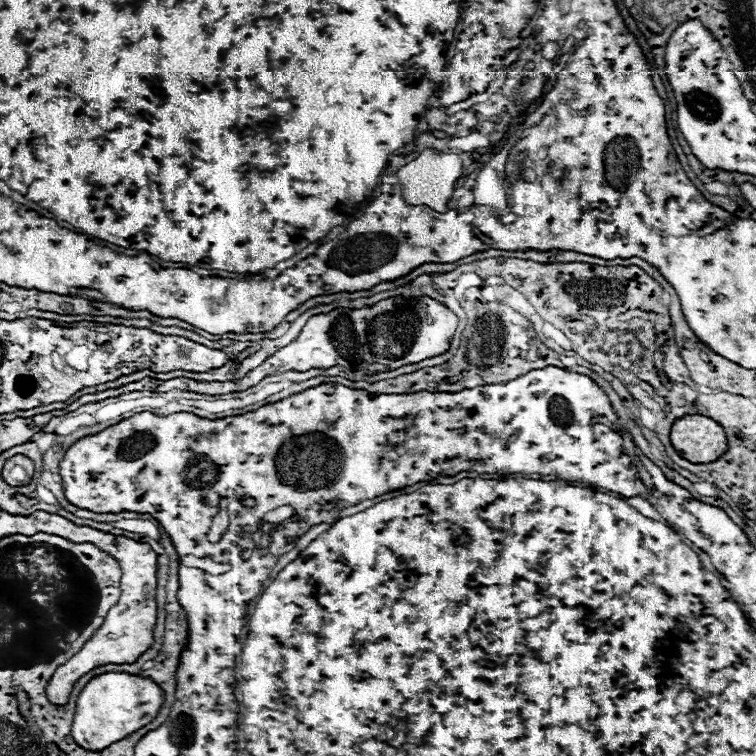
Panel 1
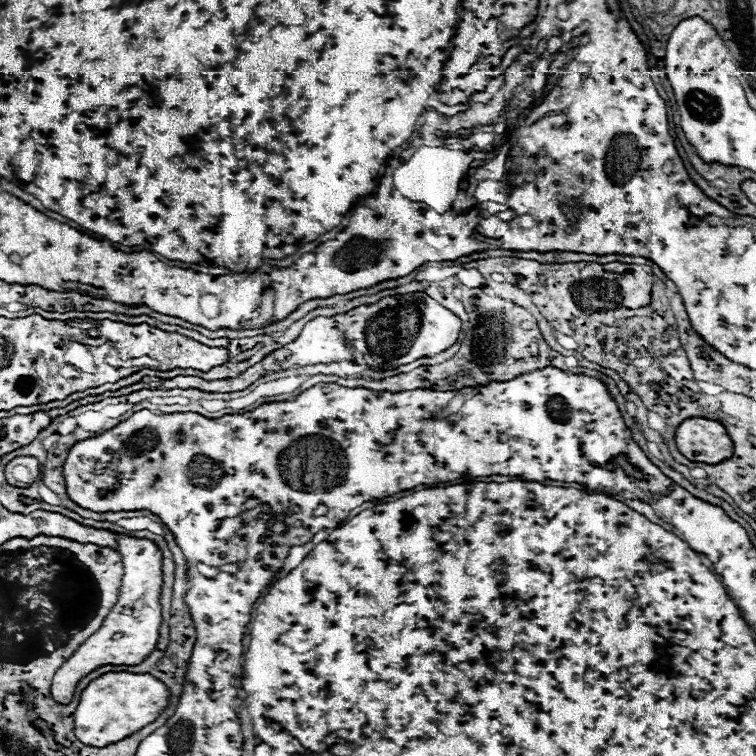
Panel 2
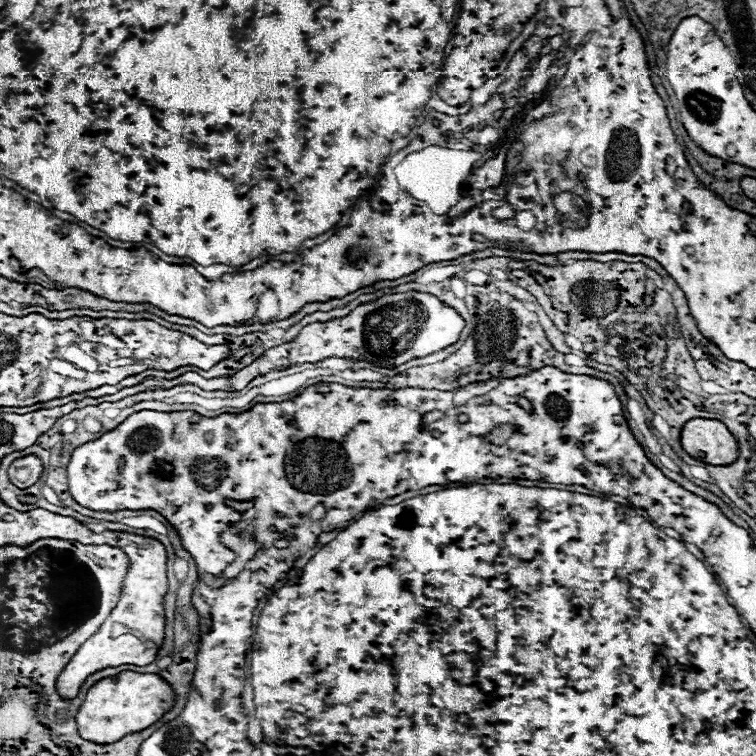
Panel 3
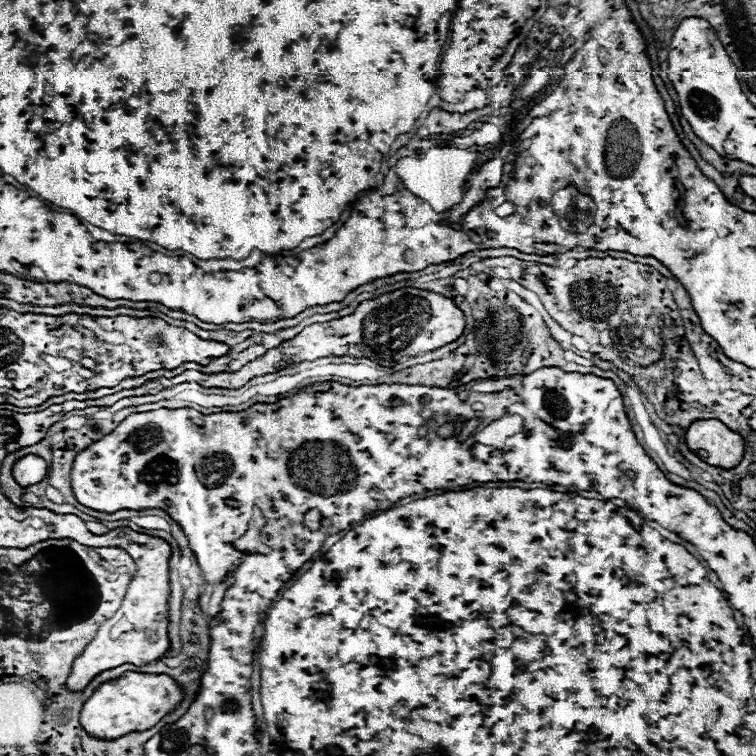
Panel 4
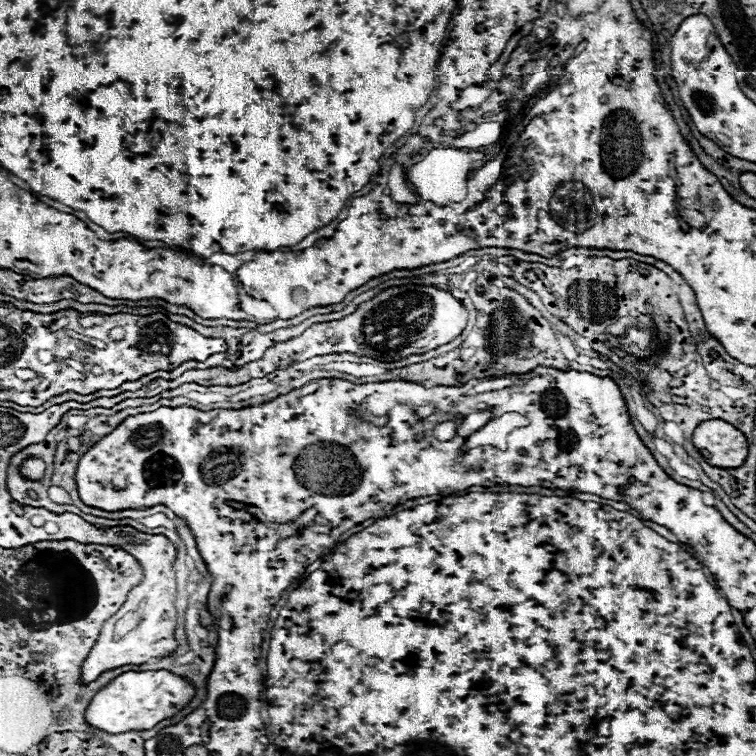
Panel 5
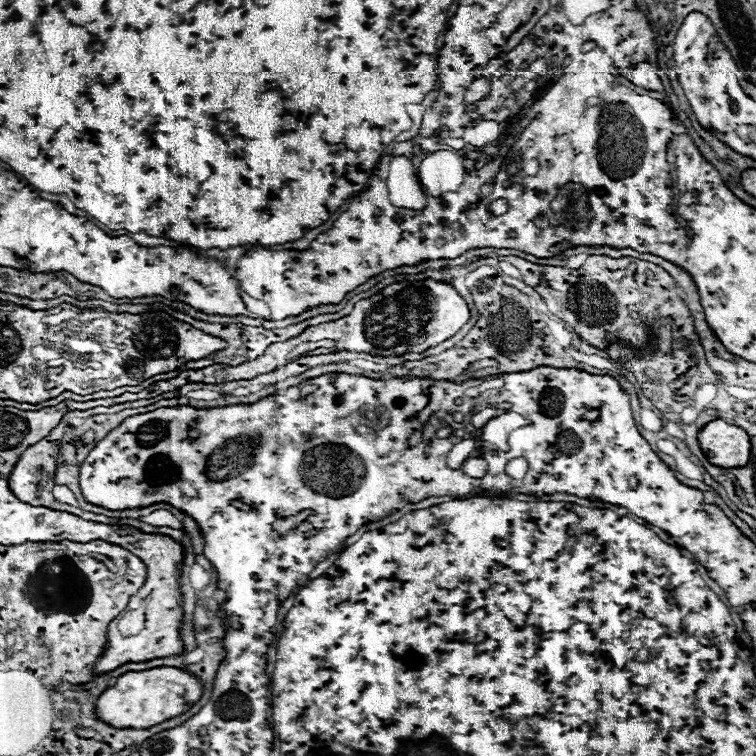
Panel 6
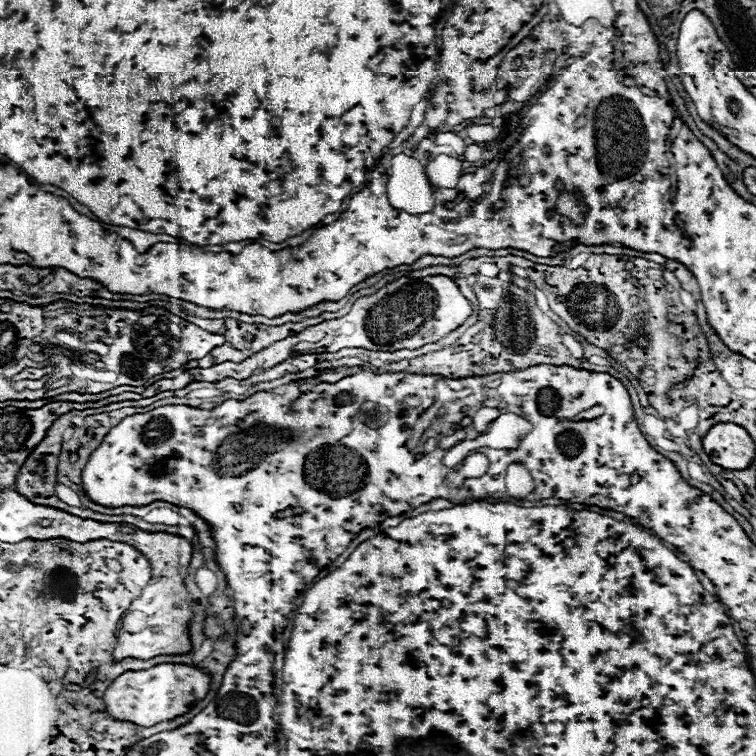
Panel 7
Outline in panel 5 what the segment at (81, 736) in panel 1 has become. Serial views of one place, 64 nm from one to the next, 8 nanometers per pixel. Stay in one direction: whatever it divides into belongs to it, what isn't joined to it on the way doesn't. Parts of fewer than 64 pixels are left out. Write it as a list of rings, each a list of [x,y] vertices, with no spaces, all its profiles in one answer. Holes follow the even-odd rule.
[[[168,670],[150,672],[124,672],[104,686],[90,702],[86,710],[86,722],[108,734],[120,734],[128,730],[150,730],[158,722],[174,716],[190,704],[194,696],[192,684]]]

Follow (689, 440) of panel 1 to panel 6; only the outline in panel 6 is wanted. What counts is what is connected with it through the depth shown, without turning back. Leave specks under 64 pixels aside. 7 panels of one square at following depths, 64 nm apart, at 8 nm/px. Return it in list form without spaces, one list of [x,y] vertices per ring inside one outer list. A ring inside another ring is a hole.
[[[724,420],[706,424],[698,434],[698,442],[714,466],[740,468],[750,460],[752,444],[748,434],[740,426],[728,424]]]

